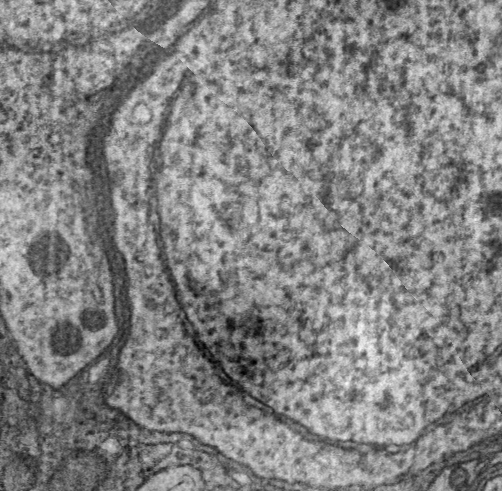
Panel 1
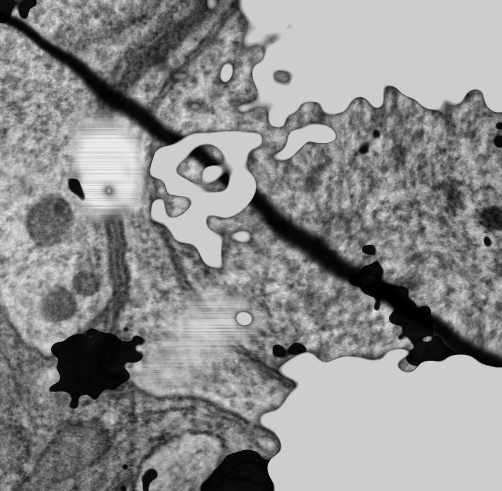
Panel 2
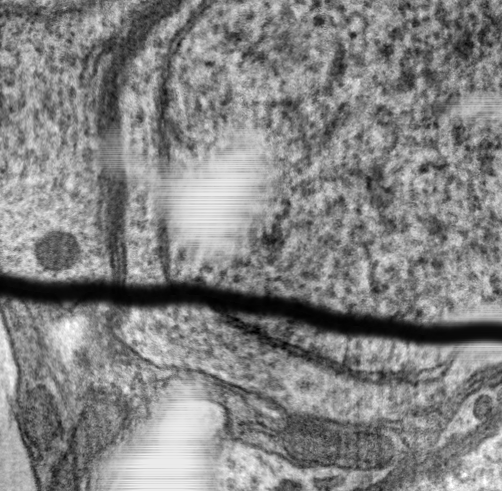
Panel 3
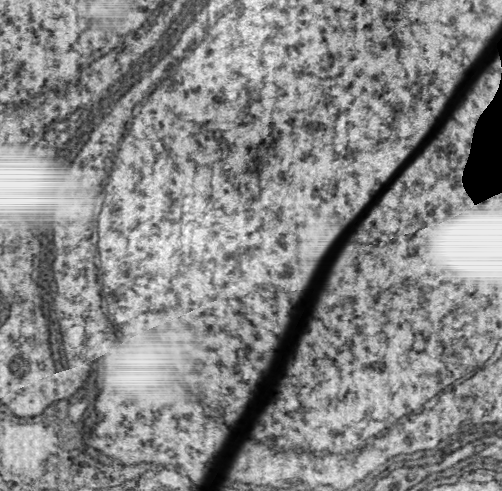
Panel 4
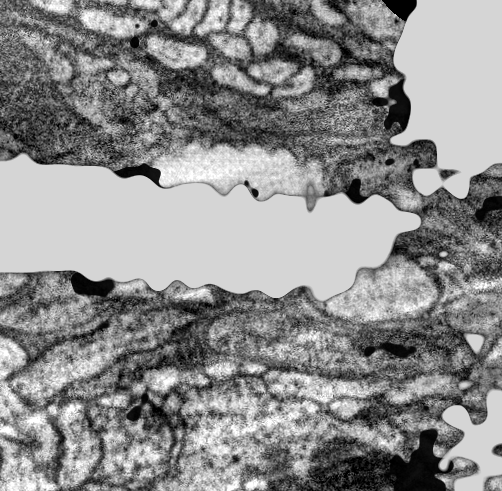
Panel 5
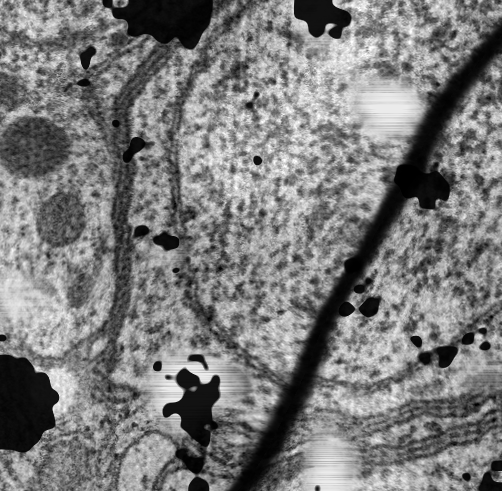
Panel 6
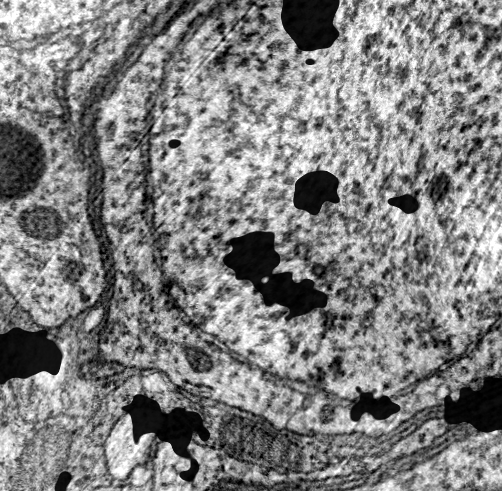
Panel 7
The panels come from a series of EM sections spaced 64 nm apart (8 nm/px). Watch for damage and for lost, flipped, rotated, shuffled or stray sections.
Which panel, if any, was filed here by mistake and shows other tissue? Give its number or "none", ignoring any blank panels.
5

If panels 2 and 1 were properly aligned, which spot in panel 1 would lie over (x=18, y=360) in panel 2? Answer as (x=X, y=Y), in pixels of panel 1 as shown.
(x=28, y=391)

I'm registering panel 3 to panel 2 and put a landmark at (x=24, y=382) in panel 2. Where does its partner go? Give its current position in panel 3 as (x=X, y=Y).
(x=46, y=334)

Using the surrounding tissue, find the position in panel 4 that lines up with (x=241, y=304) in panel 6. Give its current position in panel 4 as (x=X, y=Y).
(x=226, y=380)

